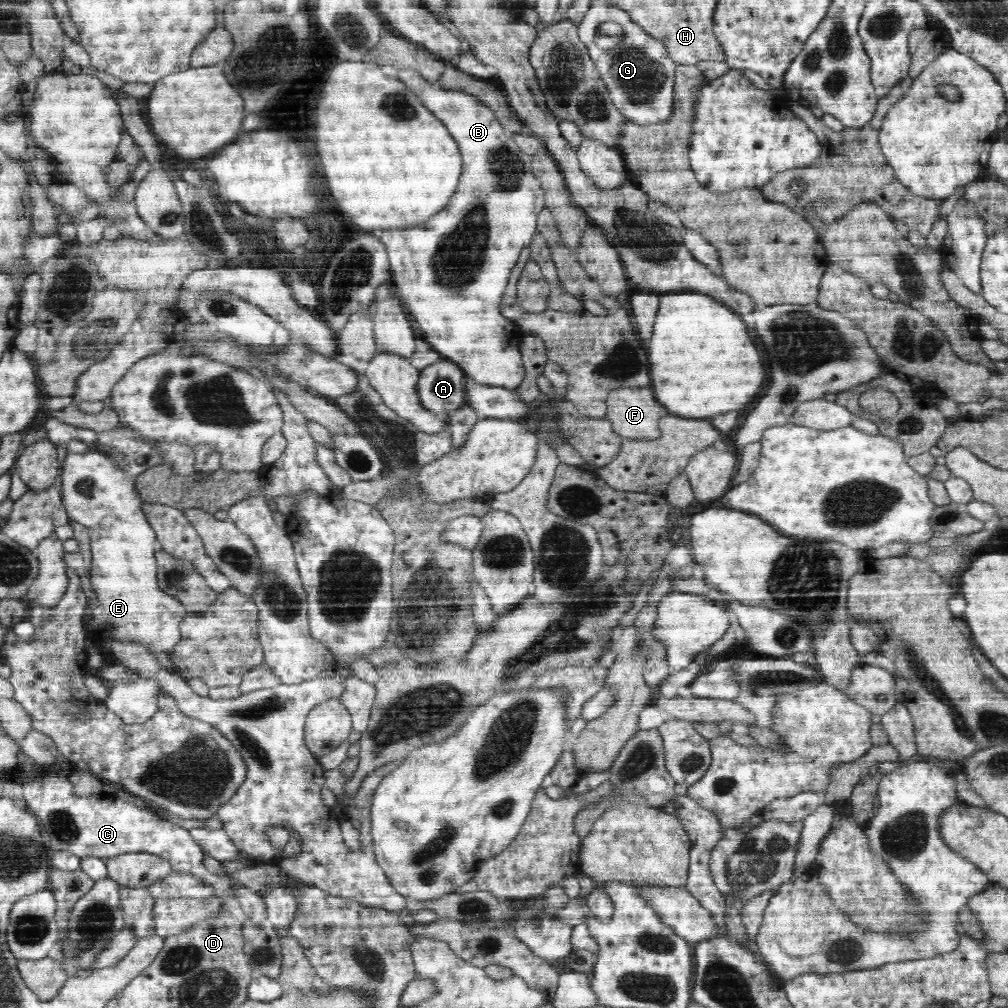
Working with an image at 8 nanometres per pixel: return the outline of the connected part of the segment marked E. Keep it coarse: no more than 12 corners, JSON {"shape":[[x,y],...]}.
{"shape":[[68,454],[62,502],[89,529],[84,628],[170,673],[187,606],[160,589],[135,477]]}

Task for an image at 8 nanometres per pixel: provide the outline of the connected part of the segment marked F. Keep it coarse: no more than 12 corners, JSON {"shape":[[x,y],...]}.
{"shape":[[650,388],[608,394],[606,422],[623,439],[657,439],[668,416]]}

